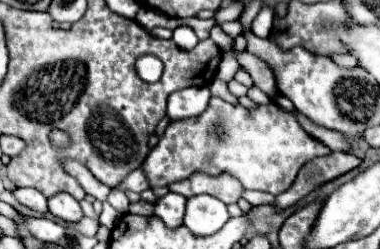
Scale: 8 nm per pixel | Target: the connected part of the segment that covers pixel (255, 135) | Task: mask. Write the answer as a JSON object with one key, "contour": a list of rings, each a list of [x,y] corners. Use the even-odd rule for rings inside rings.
{"contour":[[[212,97],[202,115],[172,121],[166,127],[158,145],[142,163],[142,169],[150,181],[150,187],[166,187],[196,171],[210,175],[220,175],[226,171],[246,189],[278,195],[292,185],[296,173],[306,161],[328,153],[332,151],[324,143],[310,137],[292,113],[282,111],[274,103],[260,105],[250,111],[242,105],[230,105],[218,97]]]}

